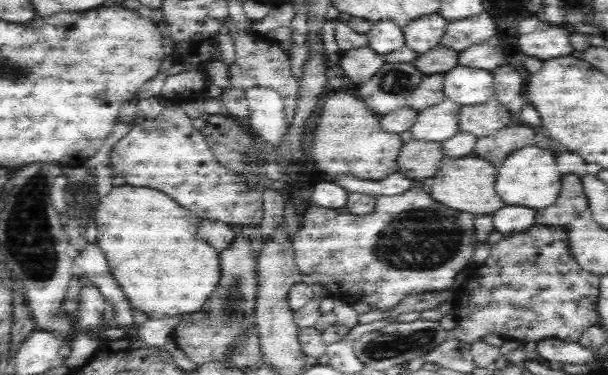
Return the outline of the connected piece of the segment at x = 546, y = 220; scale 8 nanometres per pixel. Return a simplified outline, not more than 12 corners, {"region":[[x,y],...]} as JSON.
{"region":[[562,178],[560,198],[536,214],[536,222],[567,226],[588,214],[582,180]]}

